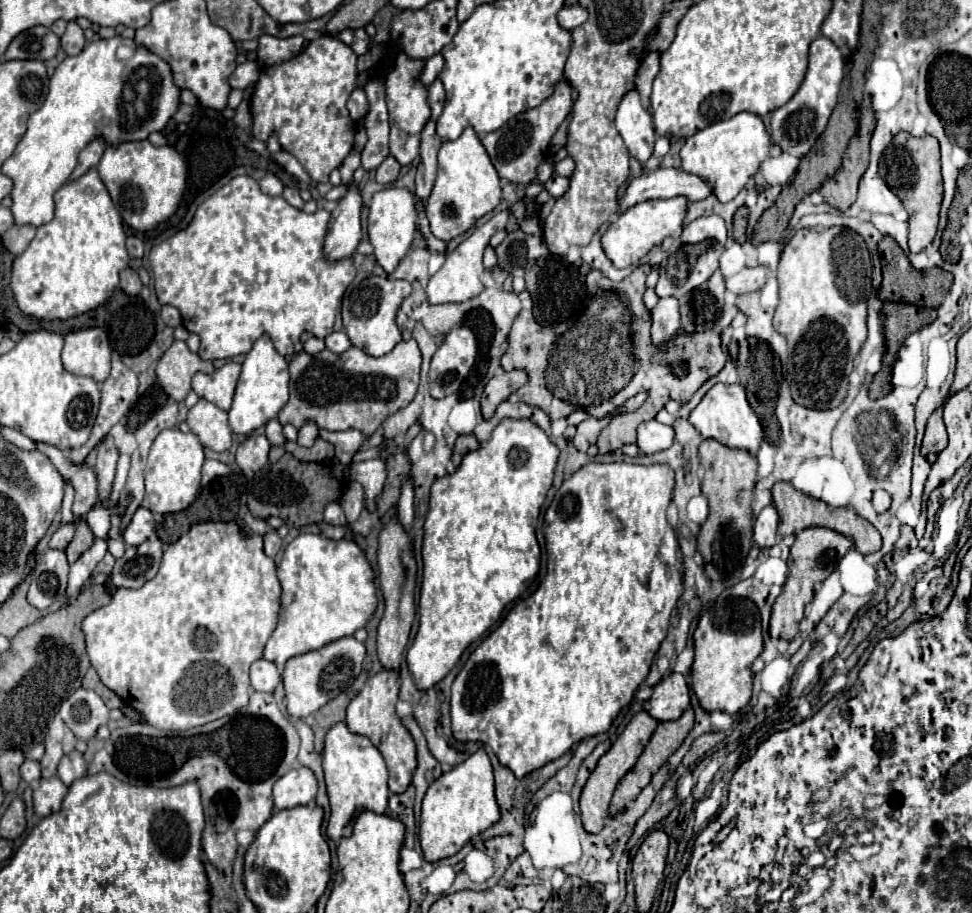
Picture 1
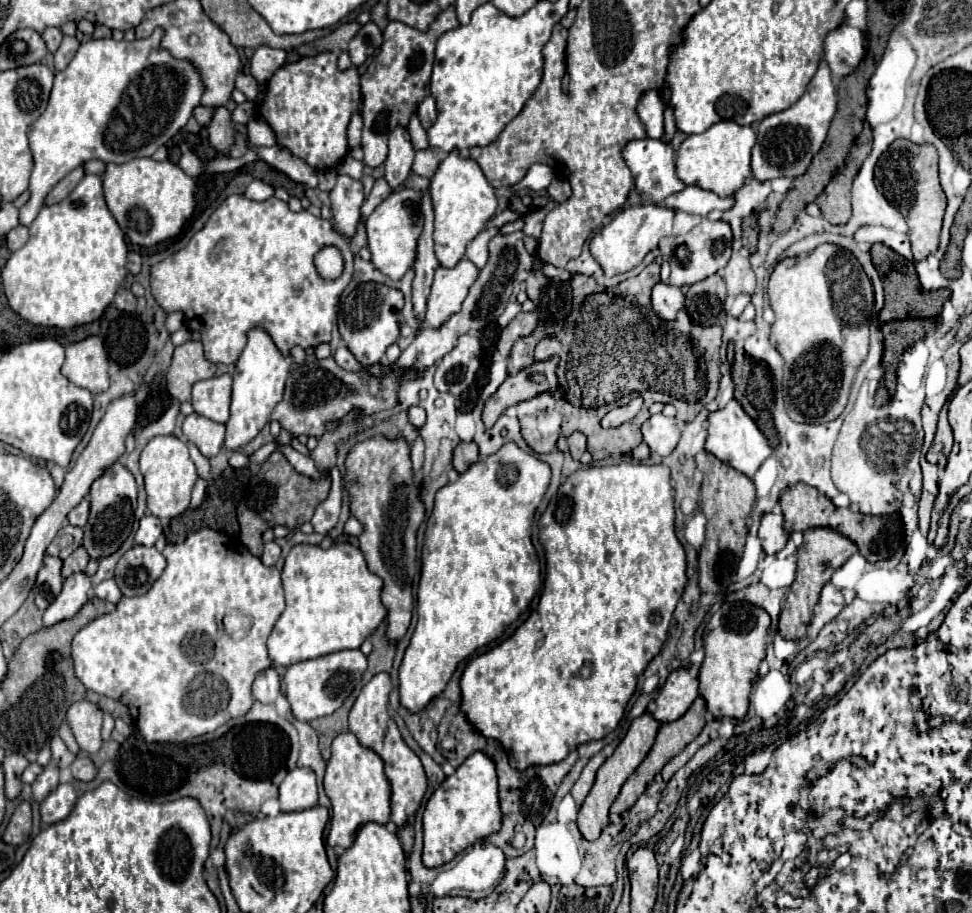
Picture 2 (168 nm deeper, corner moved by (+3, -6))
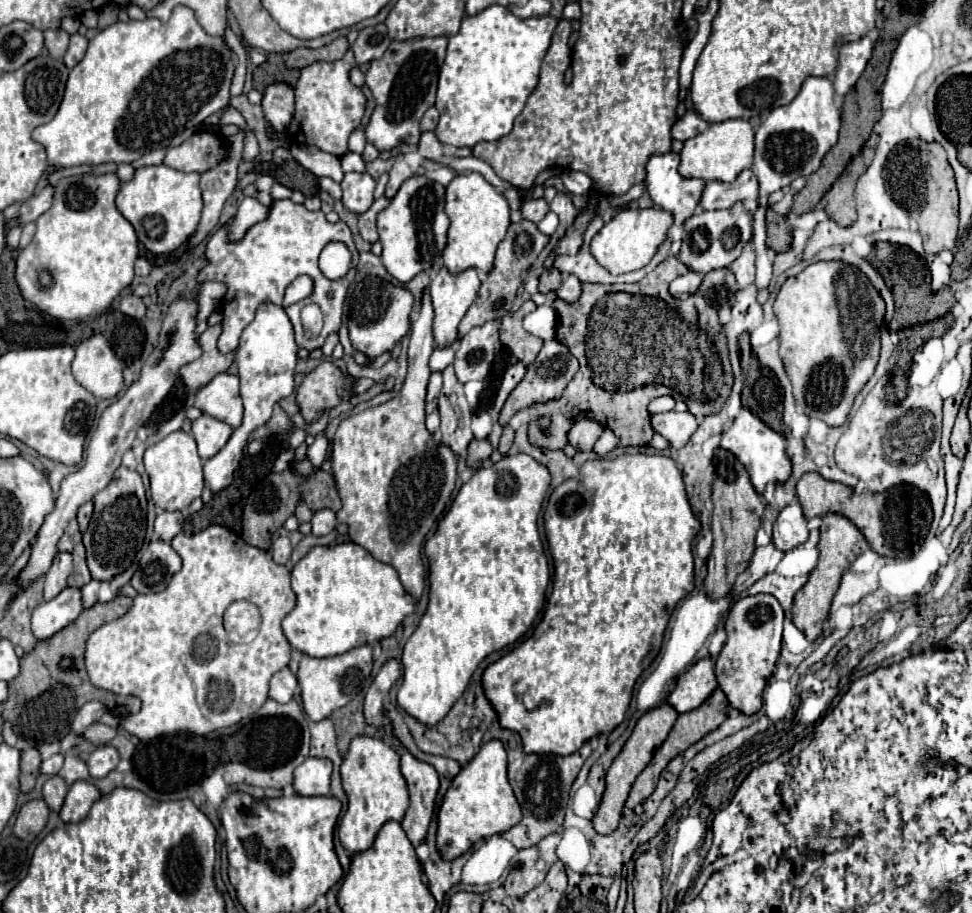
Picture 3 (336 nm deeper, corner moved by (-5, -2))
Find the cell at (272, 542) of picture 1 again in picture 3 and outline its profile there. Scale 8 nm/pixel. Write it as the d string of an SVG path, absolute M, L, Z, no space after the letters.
M278 537L272 545L272 553L274 553L276 563L286 563L290 559L290 553L292 553L290 539L288 537Z

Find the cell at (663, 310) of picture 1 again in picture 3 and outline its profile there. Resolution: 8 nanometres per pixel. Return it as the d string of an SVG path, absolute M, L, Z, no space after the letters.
M688 271L686 275L682 277L676 277L672 283L670 283L670 295L674 299L688 299L690 295L694 295L698 291L702 283L702 275L694 273L694 271Z

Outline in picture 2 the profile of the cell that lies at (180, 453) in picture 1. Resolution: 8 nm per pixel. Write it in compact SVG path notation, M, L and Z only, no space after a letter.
M154 437L140 455L140 473L144 475L144 487L146 487L146 507L156 517L178 517L182 515L190 505L190 493L198 479L196 467L188 455L188 445L174 437Z

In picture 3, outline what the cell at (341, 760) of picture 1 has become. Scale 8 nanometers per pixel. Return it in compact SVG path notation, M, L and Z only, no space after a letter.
M358 735L350 741L340 775L342 789L348 795L348 809L338 825L338 837L344 849L350 853L360 853L374 843L376 833L388 819L400 821L408 809L408 789L400 773L400 755L382 739Z

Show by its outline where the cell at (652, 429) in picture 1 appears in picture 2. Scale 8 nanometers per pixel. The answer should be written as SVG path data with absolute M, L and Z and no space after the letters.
M660 413L660 415L652 415L642 425L642 435L644 435L644 441L650 445L652 453L666 457L674 451L678 439L680 439L680 429L676 427L674 417L664 417Z

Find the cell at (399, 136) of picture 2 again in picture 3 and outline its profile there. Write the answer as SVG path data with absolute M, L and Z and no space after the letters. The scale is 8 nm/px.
M398 155L398 157L394 159L394 165L392 165L392 169L390 169L388 175L390 175L390 179L388 179L388 185L386 185L386 197L392 199L392 197L396 195L396 191L400 189L400 185L402 185L406 179L410 179L414 173L412 173L412 169L406 165L404 155Z

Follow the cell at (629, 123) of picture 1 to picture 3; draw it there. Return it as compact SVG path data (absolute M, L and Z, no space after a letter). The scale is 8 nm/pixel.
M668 151L662 155L650 155L650 159L646 163L646 191L658 207L662 207L674 215L676 227L682 227L684 221L696 213L702 189L704 189L702 179L686 179L678 173L678 153Z

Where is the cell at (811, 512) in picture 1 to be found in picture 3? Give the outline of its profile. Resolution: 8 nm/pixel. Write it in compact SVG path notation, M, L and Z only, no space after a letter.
M806 473L796 485L796 495L806 519L822 517L828 511L838 513L854 521L856 527L866 537L866 541L870 543L870 547L878 555L886 555L886 557L910 557L916 547L920 549L932 521L930 499L926 499L922 491L906 485L898 485L888 493L858 495L856 499L856 493L850 487L844 487L842 483L826 481L818 473Z

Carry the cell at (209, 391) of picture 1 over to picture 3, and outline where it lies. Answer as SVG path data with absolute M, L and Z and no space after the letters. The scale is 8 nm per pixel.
M230 373L216 375L196 393L194 405L206 415L216 417L230 427L238 427L242 423L242 397L238 391L238 377Z

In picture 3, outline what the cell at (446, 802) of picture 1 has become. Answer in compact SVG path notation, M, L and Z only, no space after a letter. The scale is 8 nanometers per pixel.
M492 739L480 747L476 757L454 777L448 787L438 811L436 847L442 859L452 861L466 853L476 841L504 833L520 819L522 811L506 775L506 751L500 741Z

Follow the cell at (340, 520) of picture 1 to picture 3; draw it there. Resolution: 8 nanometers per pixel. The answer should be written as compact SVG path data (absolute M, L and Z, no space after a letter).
M332 509L316 511L312 517L312 533L314 535L328 535L336 527L336 513Z

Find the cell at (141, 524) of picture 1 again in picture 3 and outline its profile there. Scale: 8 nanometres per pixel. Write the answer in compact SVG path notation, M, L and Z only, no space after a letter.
M164 511L156 517L154 531L162 541L172 541L172 537L176 537L182 531L182 521L184 521L184 515L180 511L174 511L174 513Z

